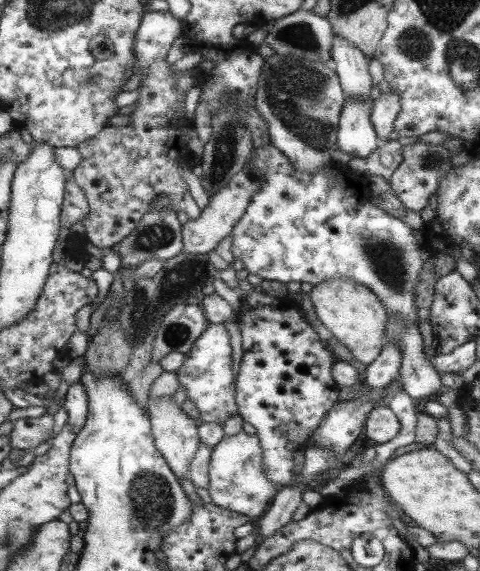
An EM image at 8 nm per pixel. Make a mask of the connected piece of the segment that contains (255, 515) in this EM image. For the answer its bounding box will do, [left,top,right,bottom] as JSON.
[207,428,278,523]

